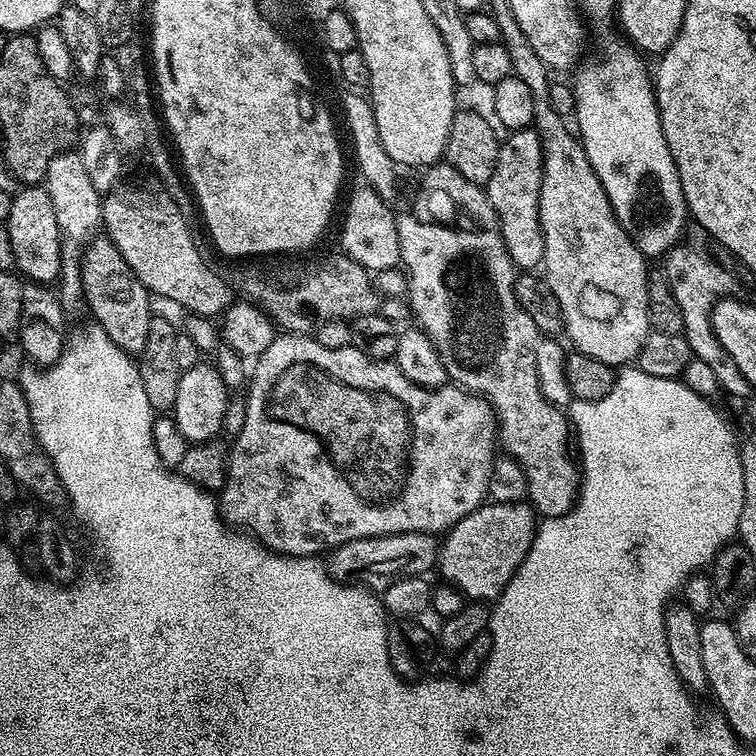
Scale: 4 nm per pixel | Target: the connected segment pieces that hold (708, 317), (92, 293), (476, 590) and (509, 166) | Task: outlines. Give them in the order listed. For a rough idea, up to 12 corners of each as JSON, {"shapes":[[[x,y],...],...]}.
{"shapes":[[[681,242],[663,257],[682,310],[682,334],[721,393],[750,382],[712,329],[714,306],[735,278],[710,253]],[[88,243],[80,269],[91,319],[133,358],[154,300],[118,246]],[[485,503],[447,529],[438,572],[494,602],[537,527],[527,503]],[[544,141],[501,143],[486,204],[520,270],[544,263]]]}

